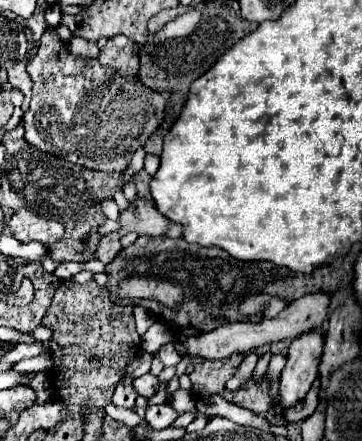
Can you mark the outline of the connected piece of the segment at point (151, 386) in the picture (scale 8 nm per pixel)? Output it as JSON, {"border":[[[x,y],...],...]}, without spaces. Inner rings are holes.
{"border":[[[147,373],[147,375],[143,375],[143,377],[137,377],[137,379],[133,381],[133,387],[135,387],[135,391],[137,391],[139,395],[151,399],[151,397],[157,393],[159,381],[157,381],[157,377],[153,377],[151,373]]]}

